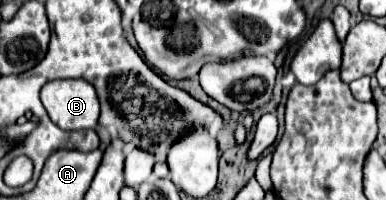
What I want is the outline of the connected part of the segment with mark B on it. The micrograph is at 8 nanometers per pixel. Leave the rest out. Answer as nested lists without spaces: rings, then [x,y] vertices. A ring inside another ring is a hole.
[[[53,80],[47,82],[41,90],[41,102],[51,122],[55,122],[61,130],[95,130],[101,132],[99,126],[99,98],[95,92],[95,86],[87,80]]]

